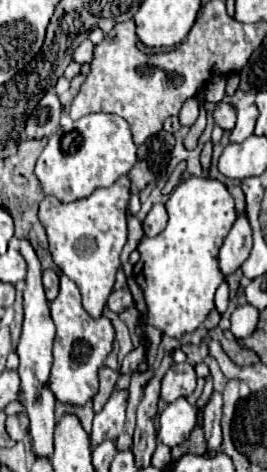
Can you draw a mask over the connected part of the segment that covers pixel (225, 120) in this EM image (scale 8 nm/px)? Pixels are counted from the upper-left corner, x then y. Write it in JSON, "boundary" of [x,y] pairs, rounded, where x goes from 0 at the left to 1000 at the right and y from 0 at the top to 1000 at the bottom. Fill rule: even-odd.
{"boundary":[[[820,216],[805,225],[805,258],[835,271],[835,275],[865,275],[880,267],[880,225],[850,220],[850,216]]]}

